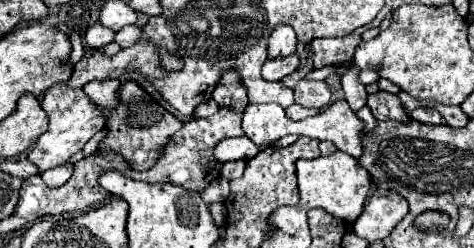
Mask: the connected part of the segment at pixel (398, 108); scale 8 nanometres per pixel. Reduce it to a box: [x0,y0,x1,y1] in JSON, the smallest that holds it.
[367,90,411,120]

